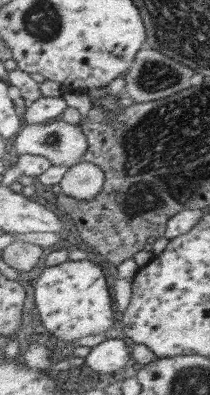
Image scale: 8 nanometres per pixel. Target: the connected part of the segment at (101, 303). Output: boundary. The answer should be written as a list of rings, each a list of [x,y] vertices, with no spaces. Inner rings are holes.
[[[87,258],[46,267],[36,282],[35,301],[43,326],[65,342],[75,342],[95,334],[103,335],[115,324],[113,298],[103,266],[99,266],[99,262],[89,262]]]

